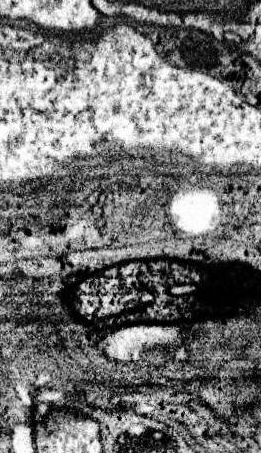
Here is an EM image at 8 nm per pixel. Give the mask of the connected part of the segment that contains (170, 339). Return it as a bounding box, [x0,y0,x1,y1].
[100,324,188,362]

